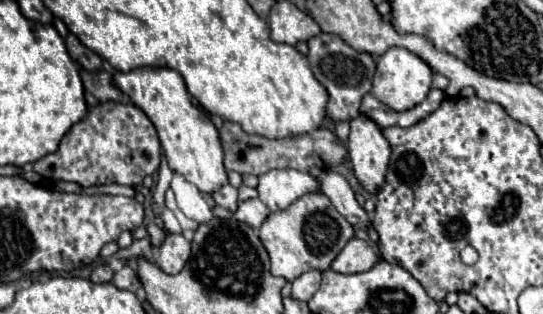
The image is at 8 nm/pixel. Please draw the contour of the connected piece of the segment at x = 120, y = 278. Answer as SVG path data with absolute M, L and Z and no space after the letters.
M123 266L121 270L115 272L113 276L113 284L121 290L129 290L129 292L137 292L137 288L141 286L137 272L131 266Z

